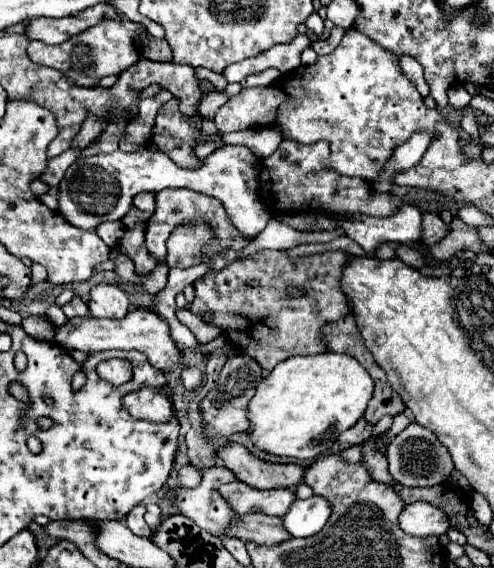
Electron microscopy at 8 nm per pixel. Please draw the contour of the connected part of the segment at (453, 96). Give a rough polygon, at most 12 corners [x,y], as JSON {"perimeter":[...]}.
{"perimeter":[[464,86],[448,90],[448,106],[454,110],[466,110],[472,94]]}

